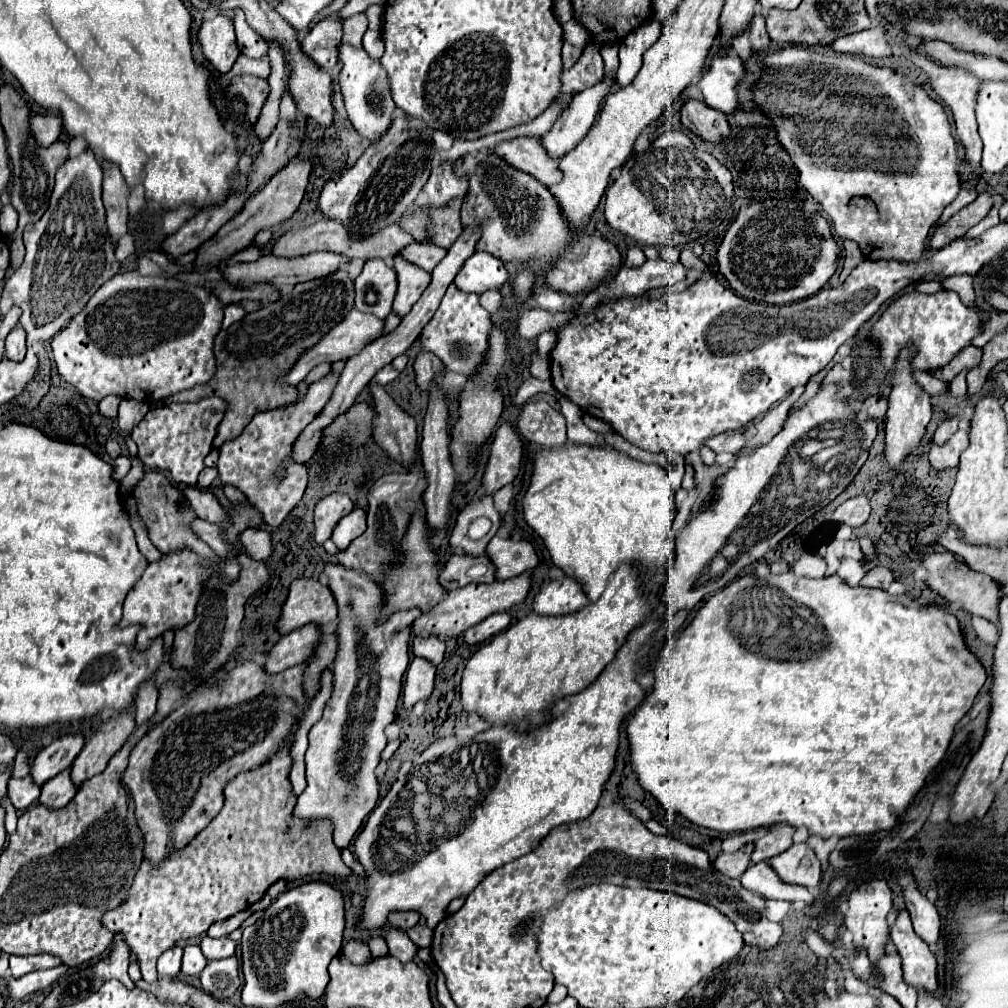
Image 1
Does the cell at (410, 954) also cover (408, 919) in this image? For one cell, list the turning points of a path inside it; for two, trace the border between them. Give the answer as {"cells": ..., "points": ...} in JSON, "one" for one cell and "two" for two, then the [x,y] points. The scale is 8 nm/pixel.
{"cells":"two","points":[[387,925],[390,927],[395,927],[396,929],[401,929],[401,931],[405,931],[405,933],[407,933]]}

